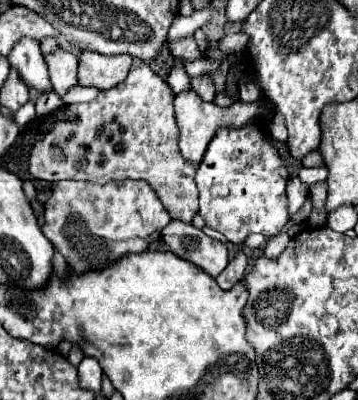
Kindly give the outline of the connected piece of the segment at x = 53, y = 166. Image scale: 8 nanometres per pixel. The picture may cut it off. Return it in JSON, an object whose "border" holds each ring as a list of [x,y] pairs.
{"border":[[[146,64],[138,66],[128,78],[110,90],[98,94],[98,98],[68,106],[74,120],[60,120],[40,142],[34,144],[30,154],[30,174],[38,180],[60,182],[60,180],[86,180],[92,184],[106,184],[110,180],[146,180],[158,198],[162,200],[168,214],[182,222],[192,222],[198,212],[198,188],[196,188],[196,166],[186,162],[178,148],[178,126],[174,118],[174,94],[166,80],[154,74]]]}

